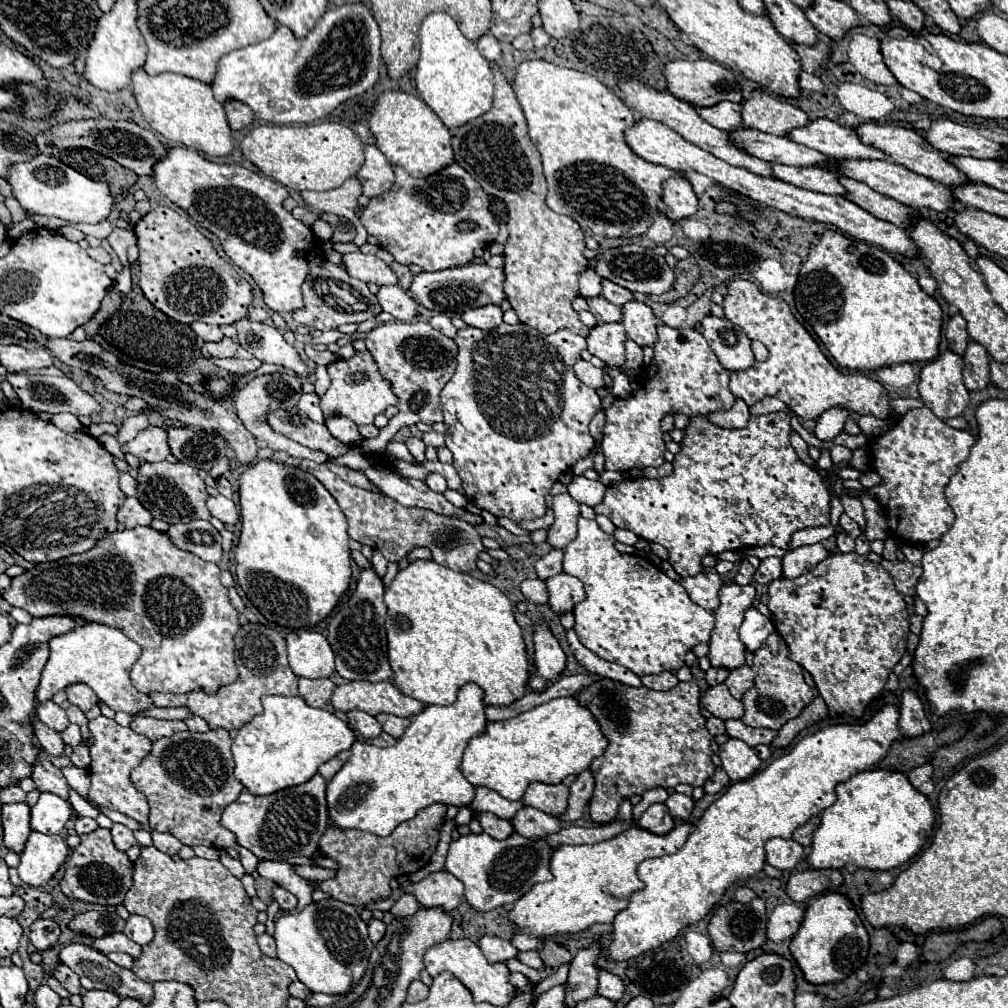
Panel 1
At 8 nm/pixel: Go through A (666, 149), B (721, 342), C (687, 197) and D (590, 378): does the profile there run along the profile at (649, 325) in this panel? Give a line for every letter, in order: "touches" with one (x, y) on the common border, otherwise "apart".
A: apart
B: apart
C: apart
D: apart

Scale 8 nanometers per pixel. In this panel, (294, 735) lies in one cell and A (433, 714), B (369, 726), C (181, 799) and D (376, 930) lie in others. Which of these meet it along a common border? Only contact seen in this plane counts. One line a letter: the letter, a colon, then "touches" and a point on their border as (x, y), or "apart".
A: touches (353, 742)
B: touches (350, 725)
C: touches (234, 766)
D: apart

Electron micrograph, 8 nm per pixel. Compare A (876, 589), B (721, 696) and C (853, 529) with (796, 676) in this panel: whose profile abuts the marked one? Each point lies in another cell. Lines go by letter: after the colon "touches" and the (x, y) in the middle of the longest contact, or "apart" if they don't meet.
A: touches (788, 650)
B: touches (743, 708)
C: apart

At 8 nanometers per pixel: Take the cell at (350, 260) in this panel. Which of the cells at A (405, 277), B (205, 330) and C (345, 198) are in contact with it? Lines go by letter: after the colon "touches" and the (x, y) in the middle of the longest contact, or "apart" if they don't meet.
A: touches (394, 273)
B: apart
C: apart

